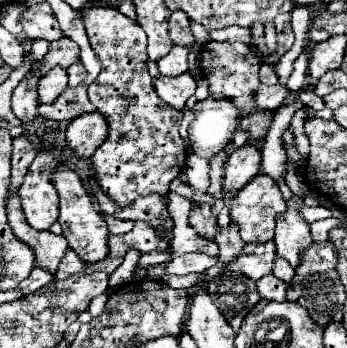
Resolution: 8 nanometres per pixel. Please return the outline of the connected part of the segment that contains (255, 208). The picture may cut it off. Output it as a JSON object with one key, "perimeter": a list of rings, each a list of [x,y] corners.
{"perimeter":[[[259,174],[255,176],[247,186],[243,186],[243,190],[237,192],[237,196],[231,200],[231,220],[235,224],[239,224],[241,228],[241,238],[243,242],[269,242],[273,240],[273,232],[275,232],[275,220],[279,218],[279,214],[283,214],[285,210],[285,200],[281,196],[279,186],[275,184],[275,180],[267,174]]]}

